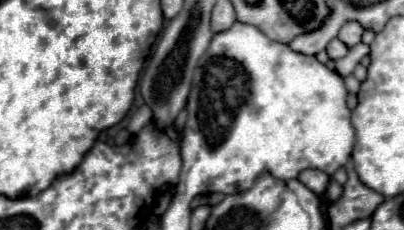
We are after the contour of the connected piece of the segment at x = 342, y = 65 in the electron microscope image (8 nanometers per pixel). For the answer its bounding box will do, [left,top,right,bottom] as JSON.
[333,48,363,76]

